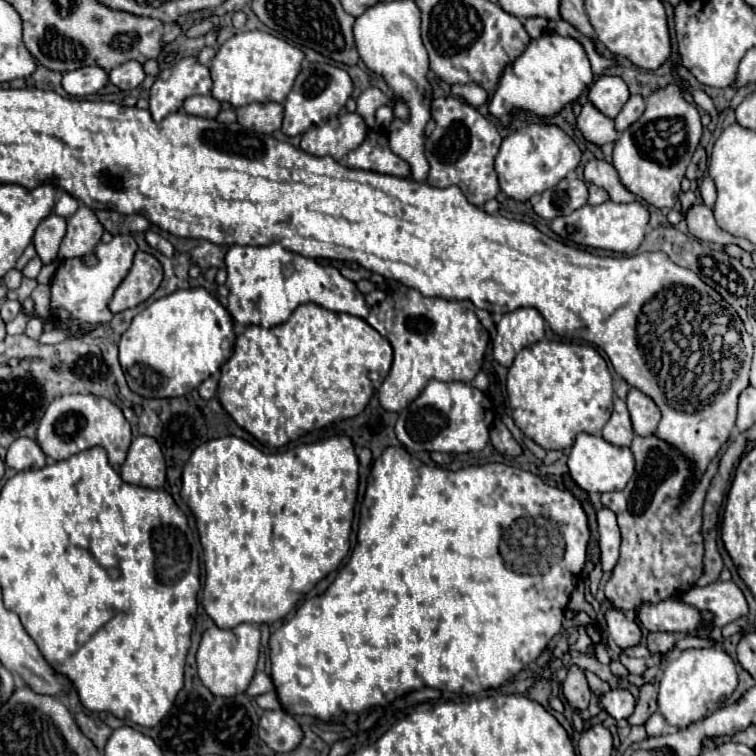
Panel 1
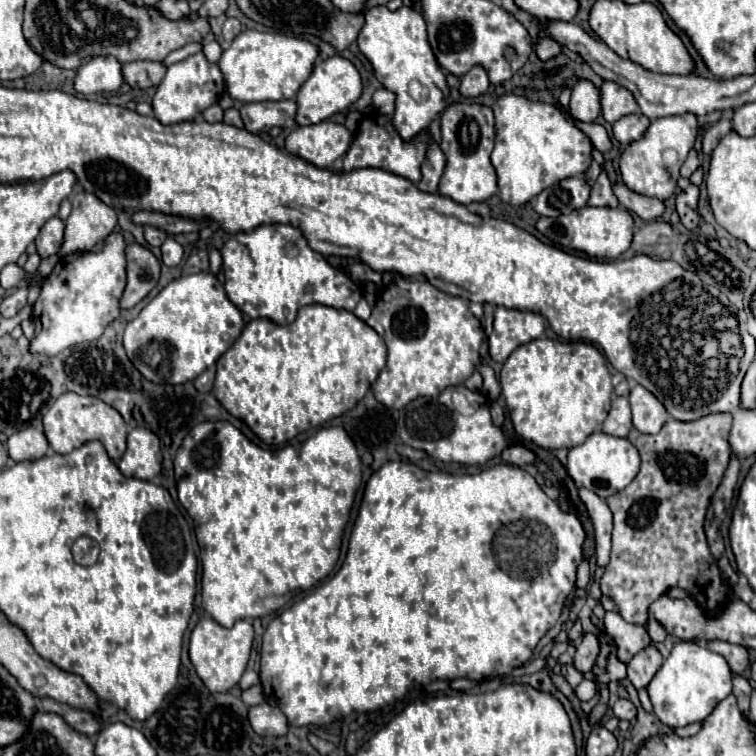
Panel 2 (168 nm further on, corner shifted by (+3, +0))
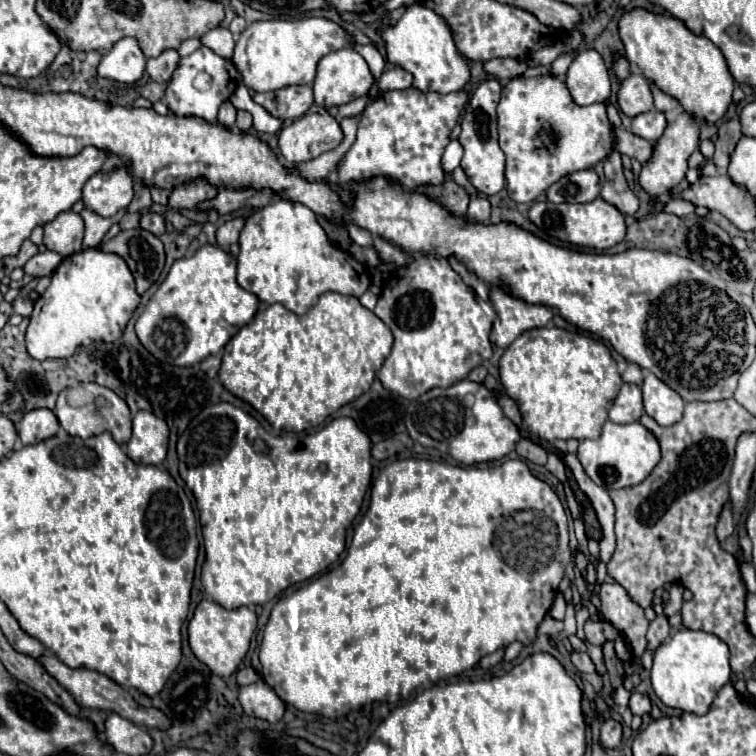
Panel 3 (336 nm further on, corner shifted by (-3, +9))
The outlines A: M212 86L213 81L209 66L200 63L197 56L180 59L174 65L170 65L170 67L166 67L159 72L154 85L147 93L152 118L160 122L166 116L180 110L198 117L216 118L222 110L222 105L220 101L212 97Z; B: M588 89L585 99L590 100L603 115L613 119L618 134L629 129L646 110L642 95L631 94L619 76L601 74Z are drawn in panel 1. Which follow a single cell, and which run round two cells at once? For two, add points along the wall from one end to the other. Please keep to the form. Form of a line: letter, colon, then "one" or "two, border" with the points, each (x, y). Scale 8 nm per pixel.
A: two, border (210, 94), (194, 94), (190, 96), (182, 104), (183, 109)
B: two, border (631, 94), (621, 107), (613, 119)

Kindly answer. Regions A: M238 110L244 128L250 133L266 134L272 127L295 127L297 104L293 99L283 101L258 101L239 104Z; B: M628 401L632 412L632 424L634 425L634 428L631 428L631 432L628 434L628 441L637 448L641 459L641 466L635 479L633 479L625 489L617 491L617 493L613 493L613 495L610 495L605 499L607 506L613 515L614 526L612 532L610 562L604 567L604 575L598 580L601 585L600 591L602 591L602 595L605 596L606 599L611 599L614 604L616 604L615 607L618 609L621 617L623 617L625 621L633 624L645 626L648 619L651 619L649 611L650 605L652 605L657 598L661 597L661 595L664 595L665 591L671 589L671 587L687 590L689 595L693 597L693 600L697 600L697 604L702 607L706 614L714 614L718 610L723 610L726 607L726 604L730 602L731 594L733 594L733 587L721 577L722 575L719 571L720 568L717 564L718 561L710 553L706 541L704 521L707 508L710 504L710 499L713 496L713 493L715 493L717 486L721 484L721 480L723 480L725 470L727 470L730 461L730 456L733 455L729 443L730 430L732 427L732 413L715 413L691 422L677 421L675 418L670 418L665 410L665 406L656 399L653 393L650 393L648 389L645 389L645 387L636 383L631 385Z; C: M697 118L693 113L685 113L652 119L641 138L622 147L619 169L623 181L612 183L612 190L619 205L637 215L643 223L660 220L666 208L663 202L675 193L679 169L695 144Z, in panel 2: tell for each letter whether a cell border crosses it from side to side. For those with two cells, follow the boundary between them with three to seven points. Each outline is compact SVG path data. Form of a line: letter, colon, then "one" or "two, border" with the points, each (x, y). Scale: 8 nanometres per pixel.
A: one
B: two, border (670, 418), (654, 433), (644, 433), (633, 428)
C: two, border (621, 183), (624, 183), (634, 192), (654, 196), (662, 202)

